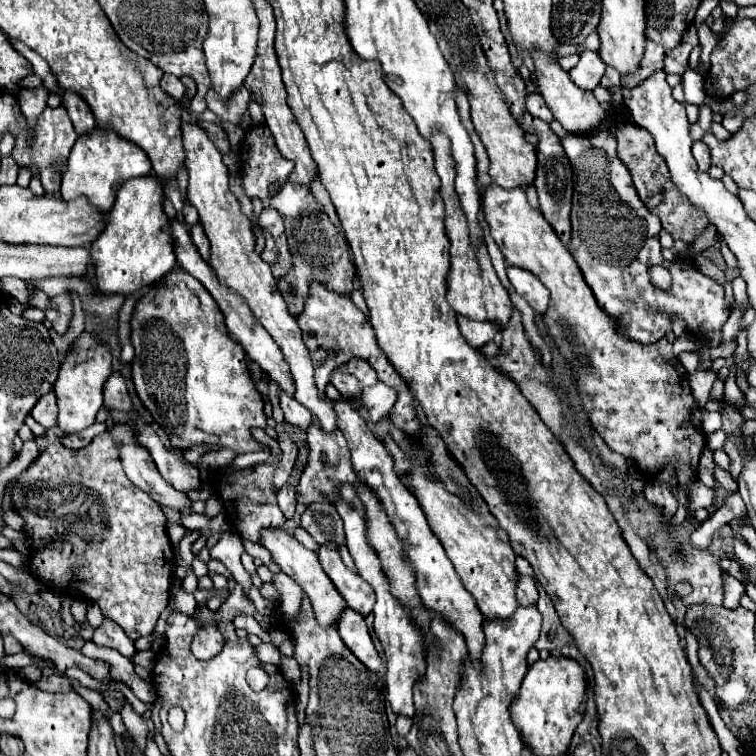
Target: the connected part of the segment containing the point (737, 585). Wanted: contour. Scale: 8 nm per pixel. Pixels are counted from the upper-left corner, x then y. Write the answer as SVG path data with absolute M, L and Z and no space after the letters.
M725 575L723 577L723 607L727 609L737 609L741 597L745 595L745 587L739 579L735 579L733 575Z

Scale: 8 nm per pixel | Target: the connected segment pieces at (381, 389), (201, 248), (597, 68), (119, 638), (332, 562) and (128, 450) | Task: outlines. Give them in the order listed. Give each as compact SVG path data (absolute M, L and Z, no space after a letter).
M381 381L375 387L363 389L363 405L369 407L369 413L371 417L375 417L375 421L379 421L379 417L385 417L395 405L395 401L397 401L397 391Z
M199 223L191 229L191 239L193 239L197 251L201 253L201 257L209 263L209 257L211 257L211 255L209 255L209 241L207 241L207 237L205 237L205 233L203 233L203 229L201 229Z
M583 49L577 67L573 67L569 71L575 85L579 85L581 89L587 89L587 91L593 91L599 85L603 73L605 73L605 63L599 57L599 53L591 51L591 49Z
M103 619L103 623L95 629L93 633L93 641L97 645L105 645L111 649L117 649L121 655L131 657L135 653L133 641L123 633L123 629L113 621L113 619Z
M321 545L319 561L325 567L325 573L329 575L333 585L339 589L339 593L347 601L347 605L351 609L355 609L357 613L369 615L373 611L373 603L375 603L375 593L373 593L371 585L367 585L367 581L363 581L363 577L359 577L355 571L345 567L337 549Z
M117 425L113 431L115 441L119 441L121 447L121 461L123 461L123 469L127 473L127 477L139 487L143 489L151 499L155 499L159 505L175 509L181 513L181 517L191 515L191 501L183 491L177 491L173 485L169 485L159 469L155 467L155 463L151 461L151 457L147 457L147 451L137 445L135 441L135 433L125 427L125 425Z

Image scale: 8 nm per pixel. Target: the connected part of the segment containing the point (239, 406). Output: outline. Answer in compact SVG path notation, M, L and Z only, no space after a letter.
M173 269L171 273L167 273L161 283L157 283L157 287L151 289L151 297L153 299L139 299L137 305L135 305L135 311L133 311L133 319L131 319L131 341L133 341L133 347L135 347L135 359L133 359L133 383L135 383L135 391L137 395L141 397L143 405L153 413L155 421L165 429L165 433L169 435L171 443L175 449L191 449L199 443L205 443L205 445L211 445L213 449L233 449L235 453L247 453L247 451L255 451L259 449L259 443L251 437L251 427L261 427L265 429L265 423L267 423L267 417L265 417L265 411L263 411L263 397L259 395L259 391L255 389L253 381L251 381L251 375L249 375L249 369L247 369L247 357L245 357L245 351L239 343L235 343L229 335L227 335L227 327L225 327L225 321L223 321L223 315L217 307L217 303L213 301L213 297L209 295L209 291L195 279L191 277L187 271L183 269Z

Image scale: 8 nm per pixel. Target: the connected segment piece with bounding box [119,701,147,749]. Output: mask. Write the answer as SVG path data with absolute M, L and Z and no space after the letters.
M125 701L125 703L121 705L121 711L119 711L119 713L121 713L123 723L125 723L127 731L131 733L131 737L135 737L135 739L139 741L139 745L143 745L143 749L145 749L147 725L145 725L143 717L141 717L141 715L137 715L137 713L133 711L133 707L131 707L131 703L129 703L129 701Z

